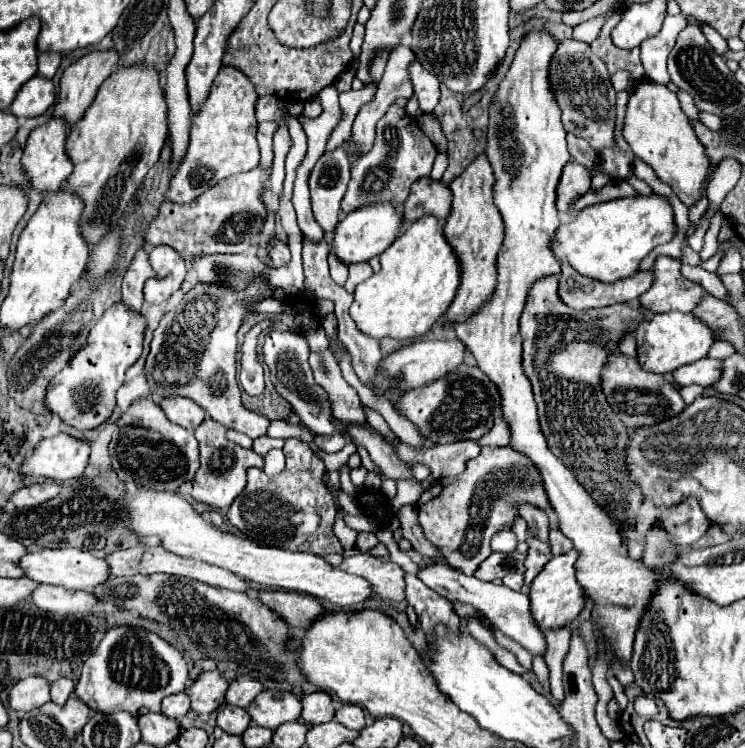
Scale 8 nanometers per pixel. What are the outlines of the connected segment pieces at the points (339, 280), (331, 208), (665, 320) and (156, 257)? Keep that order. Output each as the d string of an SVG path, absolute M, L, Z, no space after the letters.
M328 256L328 264L330 264L330 276L332 276L332 280L338 284L338 286L342 286L344 282L346 282L346 278L348 278L348 266L346 264L342 264L336 256Z
M344 148L322 154L310 174L310 200L316 222L326 234L332 234L338 224L340 200L350 180L350 158Z
M680 312L656 314L650 322L642 322L636 330L638 364L642 370L656 374L674 372L684 364L692 364L700 358L706 358L712 344L714 344L714 334L704 322L694 318L692 314L680 314Z
M156 246L150 252L150 266L154 276L144 284L144 300L150 304L162 304L184 282L186 262L176 250L168 246Z

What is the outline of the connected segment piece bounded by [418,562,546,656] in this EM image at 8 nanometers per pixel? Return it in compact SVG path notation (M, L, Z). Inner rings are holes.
M438 562L432 566L422 566L418 570L418 578L432 590L436 590L440 596L448 598L450 602L462 602L462 604L470 604L474 606L478 612L484 614L484 618L498 628L502 634L510 636L512 640L516 640L520 646L524 646L530 654L544 654L546 650L546 642L544 642L544 634L542 630L536 626L536 620L530 614L530 600L528 594L524 590L516 592L510 590L506 586L496 586L492 582L482 582L474 576L464 576L462 572L454 570L452 566Z

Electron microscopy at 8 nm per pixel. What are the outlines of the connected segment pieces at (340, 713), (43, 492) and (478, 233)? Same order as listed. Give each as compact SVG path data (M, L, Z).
M344 704L340 710L336 710L334 720L340 722L342 726L350 728L350 730L362 730L366 726L364 710L360 706L356 706L356 704Z
M42 482L42 484L32 484L26 486L22 490L18 490L16 494L12 494L12 504L16 508L30 508L30 506L38 506L42 502L46 502L48 498L56 498L56 494L60 494L62 486L56 482Z
M478 156L460 178L450 184L452 192L452 212L444 224L444 238L460 258L460 290L452 306L442 316L444 324L464 322L468 316L476 314L494 294L496 288L496 254L504 238L504 222L492 200L494 174L486 156Z

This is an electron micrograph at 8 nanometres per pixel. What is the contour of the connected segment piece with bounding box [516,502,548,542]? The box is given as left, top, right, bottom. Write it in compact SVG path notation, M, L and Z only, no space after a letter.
M518 502L518 512L520 516L528 522L528 532L532 536L536 536L542 542L548 542L548 516L544 510L540 510L538 506L526 504L526 502Z

